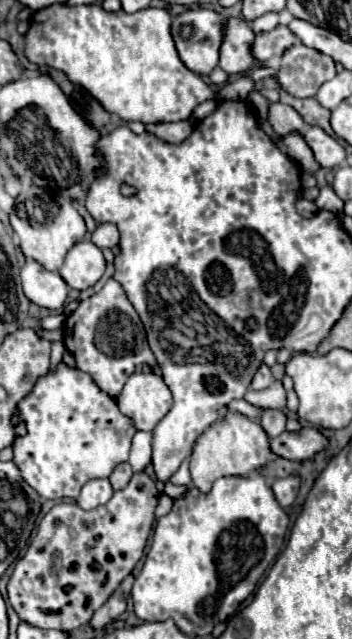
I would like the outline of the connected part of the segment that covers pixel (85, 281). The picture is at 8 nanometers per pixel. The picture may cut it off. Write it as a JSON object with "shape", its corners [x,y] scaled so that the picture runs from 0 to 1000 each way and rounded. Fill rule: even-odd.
{"shape":[[[250,374],[222,377],[182,405],[182,415],[170,418],[176,437],[222,455],[239,455],[261,449],[295,427],[295,402],[290,393]]]}

